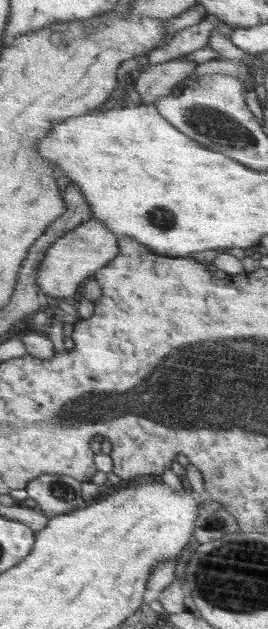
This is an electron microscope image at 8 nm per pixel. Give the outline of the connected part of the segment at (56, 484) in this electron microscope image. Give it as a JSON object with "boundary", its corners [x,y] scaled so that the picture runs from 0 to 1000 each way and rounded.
{"boundary":[[[175,754],[168,760],[123,763],[101,781],[168,817],[220,820],[325,804],[310,774],[313,769],[272,757]]]}

